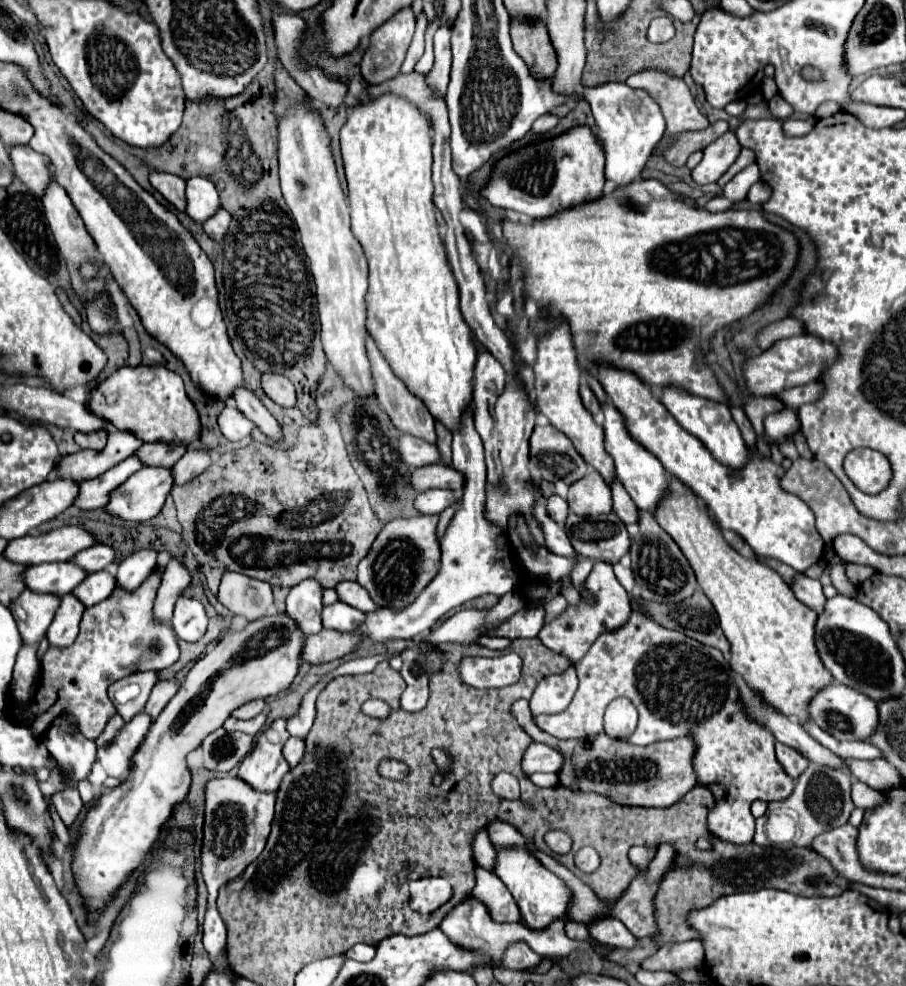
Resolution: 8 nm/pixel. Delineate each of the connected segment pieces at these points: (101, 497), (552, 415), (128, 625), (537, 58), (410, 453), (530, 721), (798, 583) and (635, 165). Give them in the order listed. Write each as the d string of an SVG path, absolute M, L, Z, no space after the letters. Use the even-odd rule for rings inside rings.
M126 458L122 464L116 464L114 468L110 468L102 476L82 482L72 506L78 510L102 508L102 504L106 504L106 496L110 494L110 490L114 490L116 486L126 482L126 478L140 468L142 468L142 464L138 462L138 458Z
M560 324L556 330L552 330L546 336L538 338L538 360L534 364L534 390L536 390L536 404L540 414L544 414L552 426L556 426L562 434L566 434L576 452L584 458L586 464L590 464L610 486L616 480L616 468L614 460L604 448L604 430L594 422L590 412L582 406L582 400L578 396L578 380L582 376L582 370L576 362L576 350L572 346L570 328L566 324Z
M152 572L146 578L146 582L138 588L138 592L122 592L120 588L116 588L106 600L84 610L84 616L80 622L80 634L78 634L76 642L70 648L48 648L46 654L42 656L42 678L38 682L36 696L26 710L24 720L20 720L20 726L28 726L34 730L36 736L44 736L46 728L50 728L54 718L60 716L62 712L68 712L78 718L82 734L96 740L100 736L100 732L104 730L108 718L116 712L106 694L106 690L112 682L116 682L128 674L134 674L134 672L162 670L162 668L172 666L178 660L180 652L178 652L178 642L176 642L174 632L168 626L152 624L152 604L154 604L158 584L160 584L160 576L156 572Z
M512 18L510 20L510 36L514 50L518 52L520 58L528 64L534 76L538 78L548 78L556 72L558 58L556 50L550 42L546 24L542 20L522 20L522 18Z
M402 434L398 438L398 456L400 456L400 462L410 468L418 468L418 466L440 460L438 446L426 444L424 440L418 440L418 438L406 436L406 434Z
M518 700L512 706L512 716L518 720L518 724L534 742L548 744L550 748L562 752L564 764L556 772L558 784L574 792L596 792L620 806L624 804L624 806L642 806L642 808L666 808L668 804L678 802L686 792L690 792L696 786L696 776L690 764L692 750L694 750L690 738L666 740L666 742L652 744L650 748L634 748L606 734L568 742L568 740L558 740L538 728L536 720L530 714L528 700Z
M798 574L798 578L792 584L792 590L796 594L796 598L806 604L808 608L812 608L814 612L822 614L824 612L824 604L826 604L826 596L822 594L820 582L818 580L810 580L804 574Z
M606 82L602 86L584 88L574 100L588 100L596 118L596 134L606 150L606 178L614 180L616 186L630 184L636 180L652 154L652 148L666 132L666 122L658 102L642 88L630 88L624 82Z

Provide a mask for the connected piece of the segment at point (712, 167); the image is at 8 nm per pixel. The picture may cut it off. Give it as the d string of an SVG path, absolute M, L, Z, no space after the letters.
M727 131L703 150L702 162L692 170L692 180L698 186L718 180L730 168L730 164L734 164L740 151L736 136L732 131Z

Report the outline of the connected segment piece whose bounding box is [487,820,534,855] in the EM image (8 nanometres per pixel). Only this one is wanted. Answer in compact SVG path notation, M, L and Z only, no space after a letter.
M494 820L487 828L490 840L498 846L501 847L514 847L514 848L524 848L531 855L533 852L525 844L523 836L510 824L506 822L500 822L500 820Z

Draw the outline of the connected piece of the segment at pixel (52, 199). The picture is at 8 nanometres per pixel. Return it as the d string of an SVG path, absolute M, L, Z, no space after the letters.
M52 174L52 180L50 184L46 186L46 192L42 194L42 204L44 204L44 212L46 212L46 220L50 224L50 230L54 234L54 240L56 240L56 246L60 250L60 254L66 258L66 264L68 264L68 272L70 272L70 278L72 278L72 286L78 294L80 300L86 300L86 298L92 298L96 292L100 292L104 288L104 282L102 280L92 280L92 282L84 282L80 276L78 276L78 266L86 260L92 260L92 262L100 262L98 260L98 250L96 250L96 244L94 240L88 236L84 224L82 224L82 218L78 216L76 208L72 206L70 202L70 196L66 194L66 190L56 182L54 174Z

